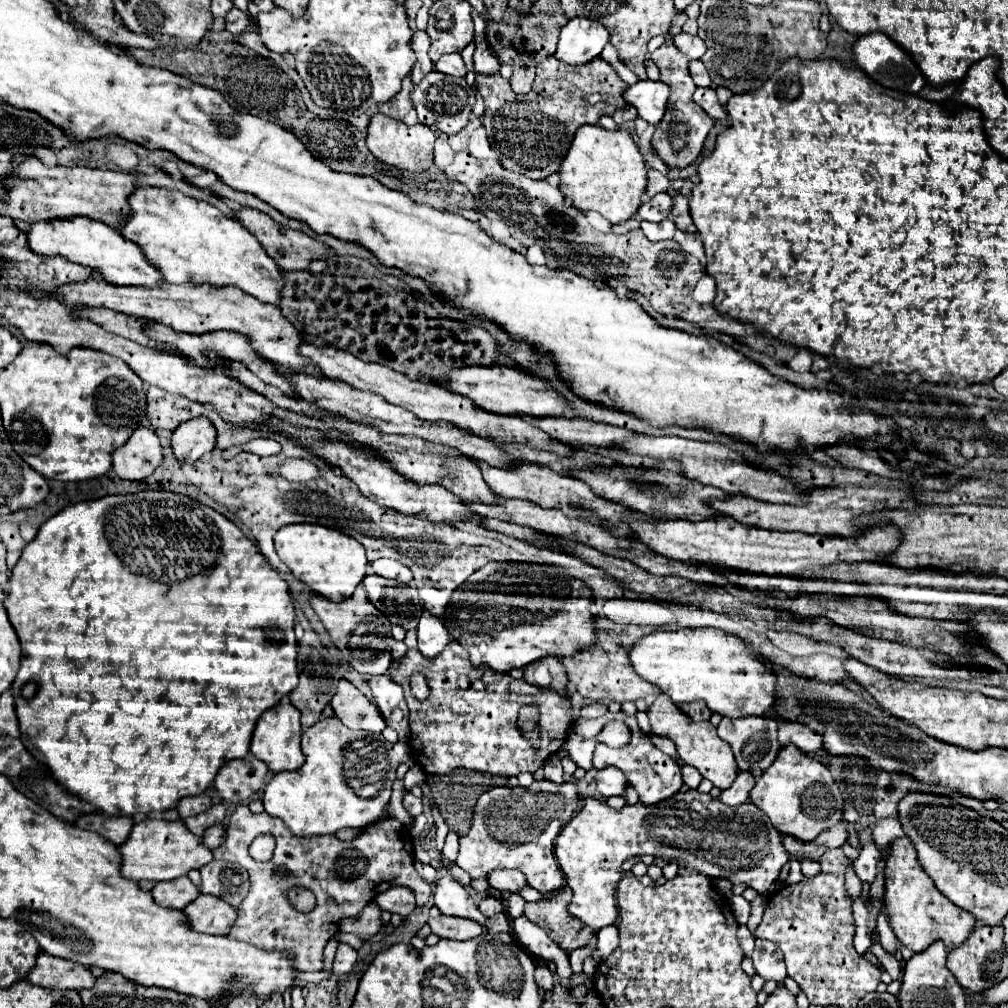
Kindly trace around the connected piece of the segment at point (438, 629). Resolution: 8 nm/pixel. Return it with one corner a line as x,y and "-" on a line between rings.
427,612
419,620
417,638
419,638
419,652
427,660
433,660
435,656
439,656
443,652
443,648
451,642
449,632
443,626
443,622
439,618
427,614

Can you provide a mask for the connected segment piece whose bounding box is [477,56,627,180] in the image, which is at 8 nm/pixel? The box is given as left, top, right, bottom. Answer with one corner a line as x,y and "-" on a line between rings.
553,56
543,60
537,66
537,78
533,82
533,90
525,96
517,96
511,90
511,84
505,78
501,78
499,72
495,74
495,78
489,76
489,84
477,86
479,94
485,100
483,126
487,130
487,138
491,142
493,150
499,154
501,166
505,166
511,172
525,174
531,180
547,178
549,174
559,170
559,166
569,150
569,144
573,140
573,134
577,132
579,126
597,124
601,116
611,116
617,108
623,108
625,106
625,100
623,100
625,88
627,88
627,84
615,74
615,70
603,58
595,58
595,60
591,60
591,64
585,64
583,68
567,68
567,64
559,64
559,60
555,60

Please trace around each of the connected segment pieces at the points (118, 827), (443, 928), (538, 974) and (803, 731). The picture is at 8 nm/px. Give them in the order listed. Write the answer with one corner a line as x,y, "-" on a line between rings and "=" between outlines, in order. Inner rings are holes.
87,814
87,816
81,816
75,826
97,832
105,840
119,846
119,844
123,844
123,840
127,840
127,832
131,832
133,824
135,822
129,816
111,818
111,816
103,816
103,814
=
453,916
429,918
429,926
433,934
437,934
439,938
451,938
451,940
471,940
483,932
483,928
477,922
465,918
453,918
=
537,966
535,968
535,982
543,990
553,990
553,974
549,972
547,966
=
779,722
779,744
781,748
785,748
787,744
795,744
803,754
811,754
821,748
821,736
803,724

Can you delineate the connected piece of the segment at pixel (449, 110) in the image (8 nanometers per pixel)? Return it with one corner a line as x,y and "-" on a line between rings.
429,72
411,92
413,108
417,110
419,122
425,126
433,126
445,134
457,134
469,122
471,108
475,104
475,92
465,82
465,78
445,76
441,72

